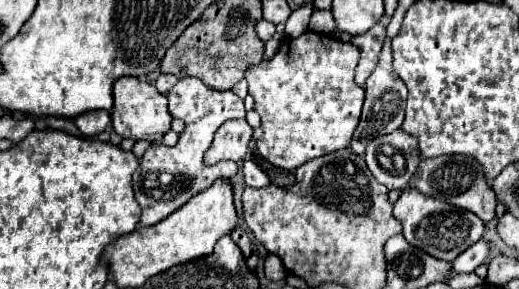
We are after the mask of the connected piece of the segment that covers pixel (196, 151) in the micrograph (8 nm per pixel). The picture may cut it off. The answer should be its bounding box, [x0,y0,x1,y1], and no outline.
[132,77,246,227]

